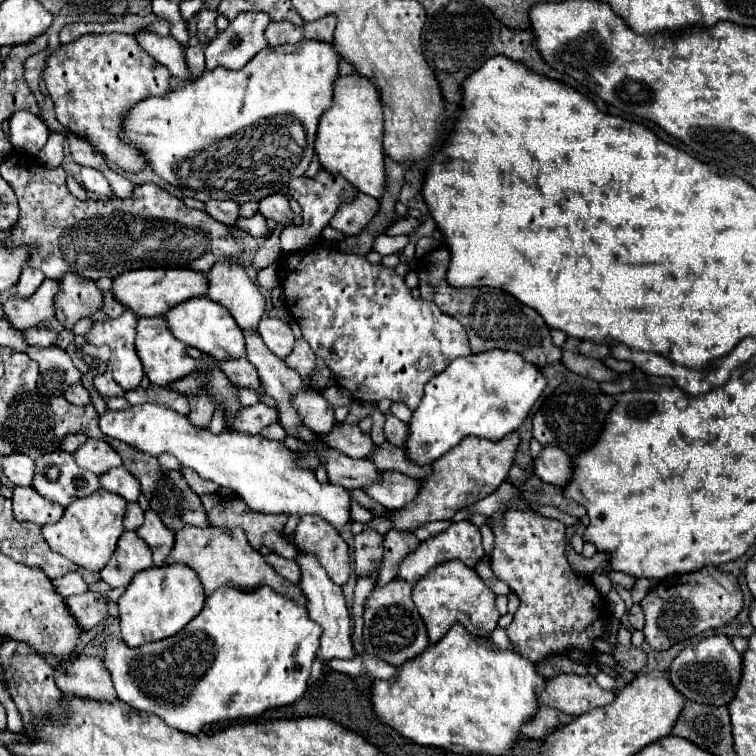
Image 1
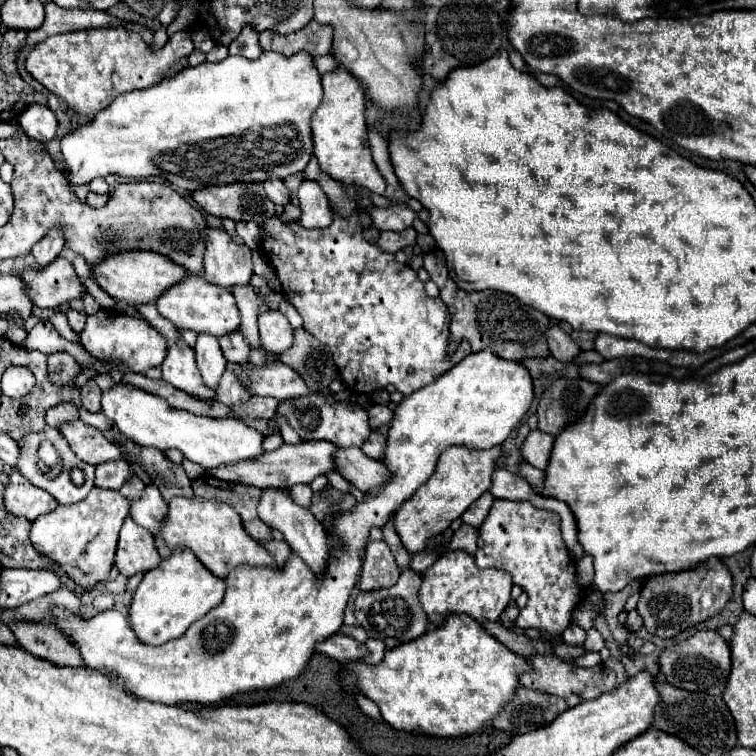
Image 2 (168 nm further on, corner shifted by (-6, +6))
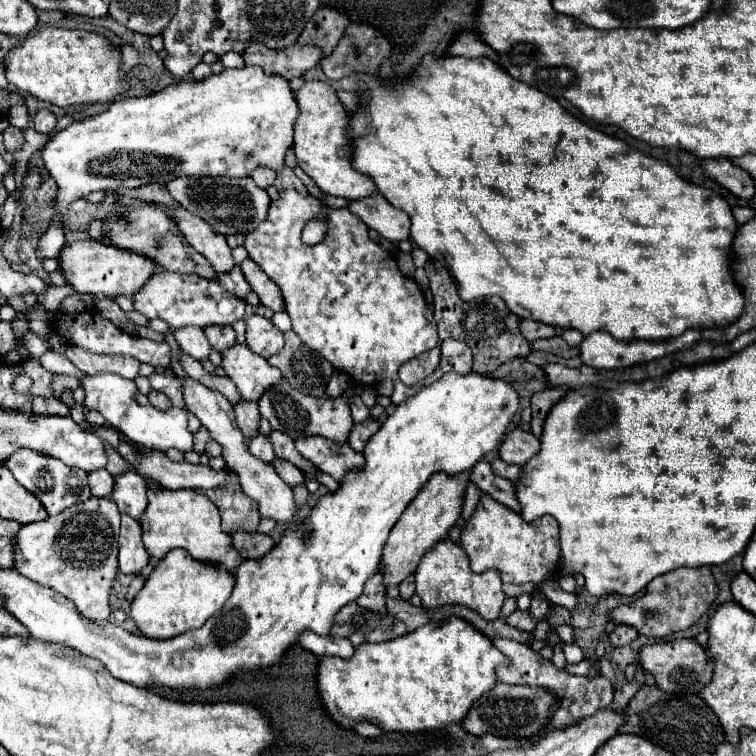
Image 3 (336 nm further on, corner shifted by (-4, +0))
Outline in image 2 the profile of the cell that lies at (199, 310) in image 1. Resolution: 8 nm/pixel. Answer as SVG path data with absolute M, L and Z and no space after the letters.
M191 275L185 281L171 287L169 291L165 291L161 295L161 299L157 299L155 307L177 329L207 333L207 335L213 335L215 339L235 333L239 329L239 313L237 313L235 301L233 301L233 293L227 289L221 289L217 285L209 285L209 281L205 281L197 275Z

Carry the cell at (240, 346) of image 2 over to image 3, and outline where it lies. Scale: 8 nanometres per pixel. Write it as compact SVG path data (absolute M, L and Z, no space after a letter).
M209 325L203 329L203 333L217 351L223 351L235 343L235 331L229 325Z

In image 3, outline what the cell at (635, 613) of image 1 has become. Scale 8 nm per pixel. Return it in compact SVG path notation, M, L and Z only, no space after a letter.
M617 625L613 629L613 633L609 635L609 643L613 647L623 647L627 643L631 643L639 633L635 631L635 627L629 627L629 625Z

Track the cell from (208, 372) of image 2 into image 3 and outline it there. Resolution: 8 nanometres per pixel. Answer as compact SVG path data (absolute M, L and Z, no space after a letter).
M181 327L175 331L175 339L179 347L197 361L207 359L207 355L211 353L211 345L207 343L207 337L203 335L201 327Z

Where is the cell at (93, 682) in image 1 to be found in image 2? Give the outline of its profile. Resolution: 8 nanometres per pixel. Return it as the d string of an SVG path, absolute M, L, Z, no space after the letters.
M15 623L11 625L11 631L15 633L19 645L23 645L23 649L33 653L35 657L41 657L55 665L85 667L77 645L69 643L69 639L65 639L61 633L57 633L51 627L35 623Z

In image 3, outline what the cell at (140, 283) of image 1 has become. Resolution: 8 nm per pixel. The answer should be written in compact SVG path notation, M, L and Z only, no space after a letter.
M93 239L85 241L75 241L71 245L65 245L59 253L59 267L61 273L77 293L87 293L87 295L105 295L105 297L117 297L117 295L135 295L139 285L149 279L157 265L149 257L141 257L133 251L127 249L117 249Z

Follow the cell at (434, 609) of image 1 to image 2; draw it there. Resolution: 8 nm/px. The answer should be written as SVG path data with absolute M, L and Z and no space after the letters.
M449 551L441 555L433 567L423 573L423 583L419 589L419 601L429 621L437 627L449 615L467 613L469 617L481 621L497 621L511 597L511 577L501 569L479 569L469 553Z

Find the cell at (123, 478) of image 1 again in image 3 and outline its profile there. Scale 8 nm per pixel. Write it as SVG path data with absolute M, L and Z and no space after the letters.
M97 469L89 473L89 489L93 497L111 497L113 491L113 475L105 469Z

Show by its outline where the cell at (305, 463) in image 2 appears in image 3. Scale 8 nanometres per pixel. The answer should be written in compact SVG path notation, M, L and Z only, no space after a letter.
M125 439L119 441L119 455L139 473L143 475L143 479L153 479L157 481L161 487L165 489L211 489L211 487L219 487L221 483L225 483L227 475L231 475L229 469L221 469L221 471L213 471L207 465L191 465L187 461L179 461L173 463L167 459L167 455L163 451L155 451L155 449L147 449L147 447L139 447L135 443L129 443Z

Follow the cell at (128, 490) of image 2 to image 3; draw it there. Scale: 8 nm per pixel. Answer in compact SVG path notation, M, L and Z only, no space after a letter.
M105 443L105 453L107 453L107 471L113 475L113 477L117 477L117 475L121 475L121 473L125 473L127 469L129 469L129 463L117 453L117 449L115 447L111 447L109 443Z

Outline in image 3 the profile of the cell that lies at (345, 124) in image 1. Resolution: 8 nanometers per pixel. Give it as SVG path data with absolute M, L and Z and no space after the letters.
M305 81L299 91L295 91L295 99L299 103L299 117L295 121L295 137L293 137L293 153L297 157L297 165L317 183L317 187L335 197L343 197L349 201L363 199L375 191L373 181L353 171L351 167L351 145L345 135L349 113L337 99L335 91L321 81Z

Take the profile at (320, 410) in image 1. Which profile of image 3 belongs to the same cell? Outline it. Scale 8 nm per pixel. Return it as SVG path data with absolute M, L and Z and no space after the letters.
M235 343L221 353L221 365L229 379L239 387L245 401L257 401L259 393L283 379L281 371L267 359L253 353L247 345Z

